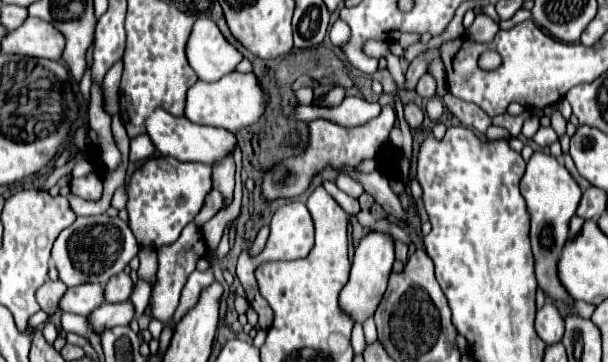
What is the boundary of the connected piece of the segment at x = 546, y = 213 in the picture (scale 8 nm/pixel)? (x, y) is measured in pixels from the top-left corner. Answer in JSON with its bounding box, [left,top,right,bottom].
[521,151,581,303]

